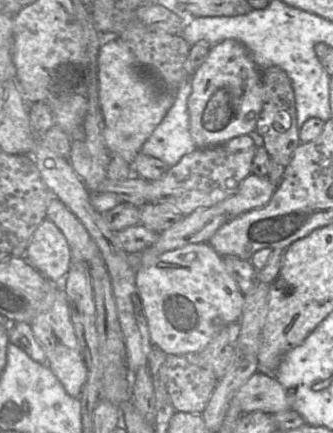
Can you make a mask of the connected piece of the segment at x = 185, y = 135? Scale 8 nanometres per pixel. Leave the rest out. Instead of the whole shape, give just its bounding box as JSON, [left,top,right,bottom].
[142,81,197,167]

